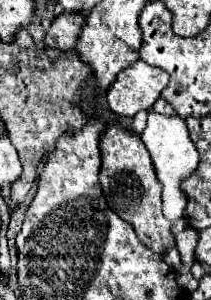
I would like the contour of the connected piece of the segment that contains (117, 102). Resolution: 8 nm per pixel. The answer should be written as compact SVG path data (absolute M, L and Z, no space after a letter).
M136 61L118 73L108 89L108 105L116 115L134 117L142 109L150 109L168 85L170 77L158 67Z

